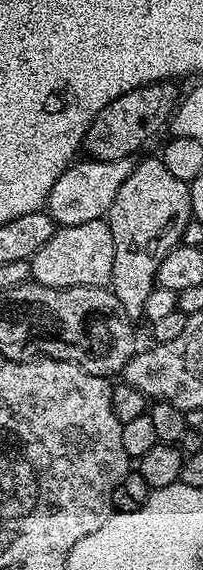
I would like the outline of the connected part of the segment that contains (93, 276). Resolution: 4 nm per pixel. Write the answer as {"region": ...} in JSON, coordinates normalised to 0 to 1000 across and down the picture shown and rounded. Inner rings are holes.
{"region":[[[438,386],[438,393],[291,396],[222,428],[148,453],[153,488],[241,505],[527,502],[557,477],[557,407],[522,388]]]}

